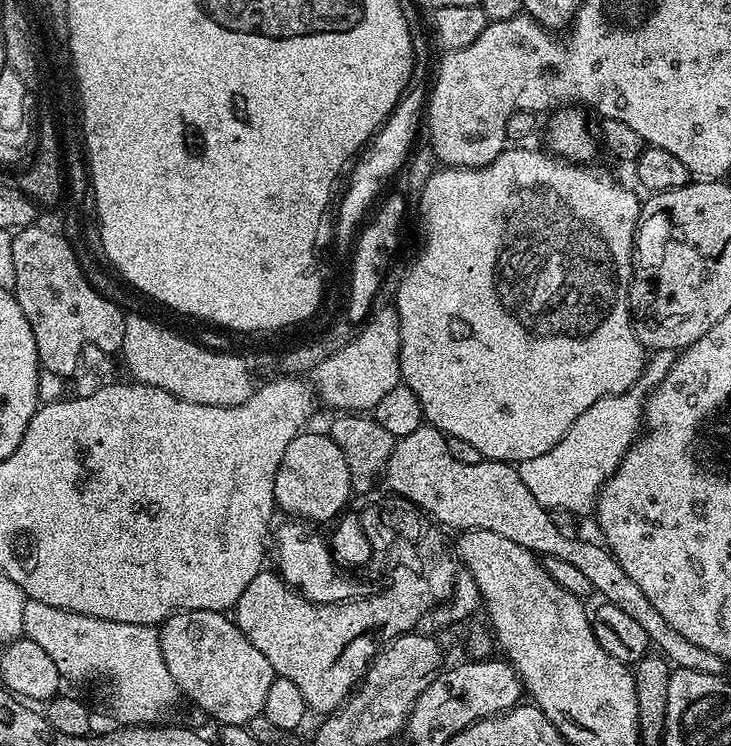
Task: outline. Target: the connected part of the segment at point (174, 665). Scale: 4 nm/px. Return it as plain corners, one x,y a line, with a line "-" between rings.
216,611
176,612
159,627
162,656
182,696
192,700
204,713
226,725
246,726
250,719
263,713
266,693
275,680
275,672
264,654
259,653
242,634
235,621

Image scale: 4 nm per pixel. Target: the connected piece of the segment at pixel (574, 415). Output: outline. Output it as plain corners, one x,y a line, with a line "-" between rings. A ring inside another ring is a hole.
526,146
505,147
504,151
498,154
498,158
494,158
494,162
479,168
440,166
432,173
430,182
426,182
426,186
418,193
420,212
428,219
428,241
425,242
420,257
413,262
412,269
401,278
400,289
397,290
396,301
394,301
396,313
400,318
400,379
406,387
414,390
414,394
418,394
418,402
424,411
425,421
431,427
437,428
438,431
444,433
445,437
453,436
462,442
470,442
470,446
474,446
474,450
478,450
481,458
505,462
519,462
530,458
538,458
538,454
549,452
567,434
570,426
574,426
577,418
582,414
586,414
586,410
590,410
590,406
594,406
594,402
598,402
598,398
622,394
634,387
641,376
644,375
644,365
646,363
646,349
641,344
640,339
636,337
636,331
632,329
632,309
628,307
628,290
632,287
632,277
634,275
634,241
636,238
636,226
640,223
641,197
636,197
626,185
619,184
610,173
603,172
600,168
588,168
592,166
584,162
569,162
561,160
559,156
549,154
544,150
531,152
530,149
522,147

